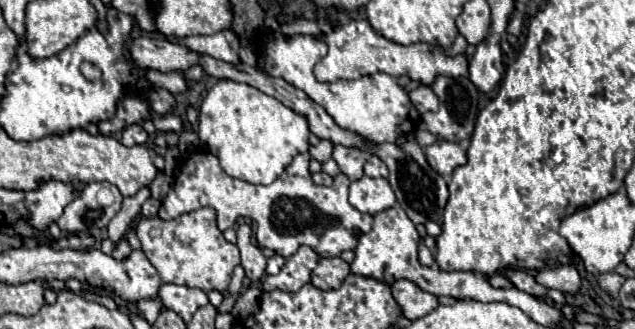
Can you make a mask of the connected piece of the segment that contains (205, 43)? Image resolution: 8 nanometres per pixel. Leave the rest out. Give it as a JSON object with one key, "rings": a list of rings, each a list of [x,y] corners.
{"rings":[[[223,29],[223,31],[209,35],[209,37],[183,37],[183,39],[167,37],[167,41],[183,45],[183,47],[199,51],[199,53],[207,53],[207,55],[221,59],[221,61],[227,61],[231,65],[241,63],[241,59],[239,59],[241,43],[239,43],[239,37],[231,29]]]}

